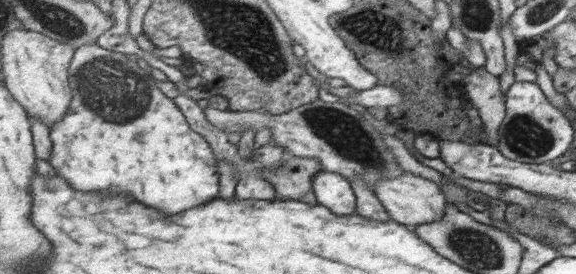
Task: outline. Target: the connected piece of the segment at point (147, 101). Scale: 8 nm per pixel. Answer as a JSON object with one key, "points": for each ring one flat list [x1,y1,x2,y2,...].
{"points":[[100,44,86,45,77,50,70,70,72,72,71,84,75,93,74,102,72,110,68,111,67,117,52,128,55,148,50,163,55,167,58,174,72,182,72,186,76,186,78,190,86,190,86,192,90,192,90,190,94,190,94,192,126,192,126,194,136,196,136,200,140,200,148,206,160,208,166,214,180,214,184,210,202,206,202,204,206,204,206,202,220,196,220,166,218,166,220,158,218,158,211,141,192,128,189,118,179,107,179,104,175,99,166,96,162,92,162,88,158,86,159,81,152,77,151,72,148,72,149,70,144,70,140,66,139,60,134,61,128,54,108,50]]}

